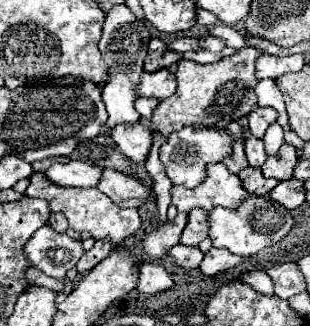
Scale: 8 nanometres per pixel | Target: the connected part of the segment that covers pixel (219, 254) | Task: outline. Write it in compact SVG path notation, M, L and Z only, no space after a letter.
M211 247L209 253L205 253L205 259L201 261L201 273L205 275L217 275L217 273L223 273L223 271L229 271L237 265L243 263L243 257L241 255L235 255L227 249L215 249Z

